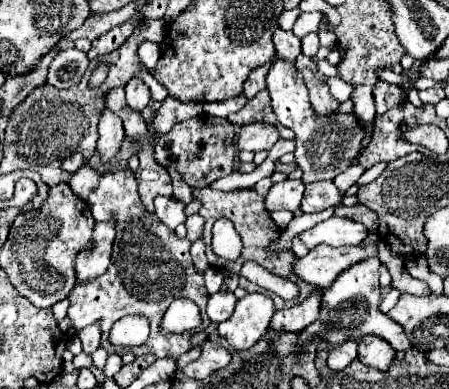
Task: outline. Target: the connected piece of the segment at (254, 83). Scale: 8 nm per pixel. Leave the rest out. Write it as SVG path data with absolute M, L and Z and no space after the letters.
M271 63L255 69L255 71L249 75L249 79L245 81L245 85L243 85L243 95L245 95L247 99L253 99L261 89L265 89L265 77L267 77L269 65L271 65Z

